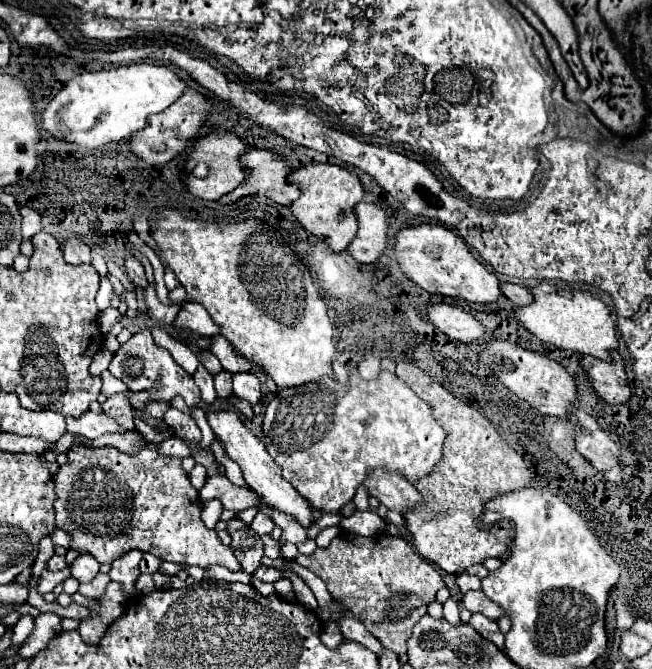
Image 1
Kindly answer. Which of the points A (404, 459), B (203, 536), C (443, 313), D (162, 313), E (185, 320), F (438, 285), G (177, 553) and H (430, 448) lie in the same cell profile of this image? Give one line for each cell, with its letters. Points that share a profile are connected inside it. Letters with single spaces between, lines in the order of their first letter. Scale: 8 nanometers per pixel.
A H
B G
C
D
E
F

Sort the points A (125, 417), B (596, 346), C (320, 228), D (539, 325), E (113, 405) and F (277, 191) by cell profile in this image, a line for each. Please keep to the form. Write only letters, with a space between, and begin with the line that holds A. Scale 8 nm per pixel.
A E
B D
C
F

